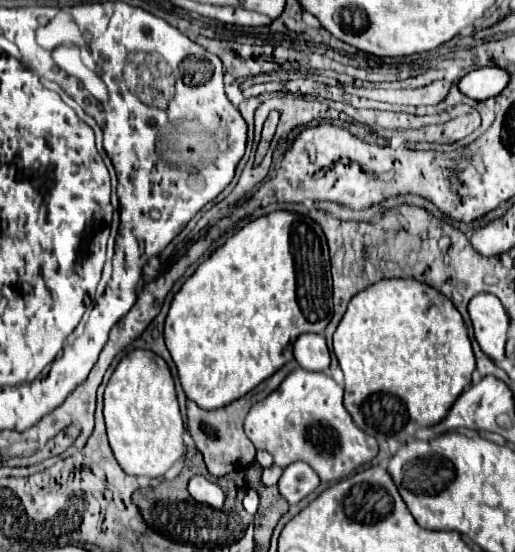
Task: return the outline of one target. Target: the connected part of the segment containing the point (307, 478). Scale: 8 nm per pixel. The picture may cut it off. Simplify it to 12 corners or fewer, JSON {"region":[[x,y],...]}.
{"region":[[293,462],[277,482],[281,496],[297,504],[319,486],[305,462]]}

